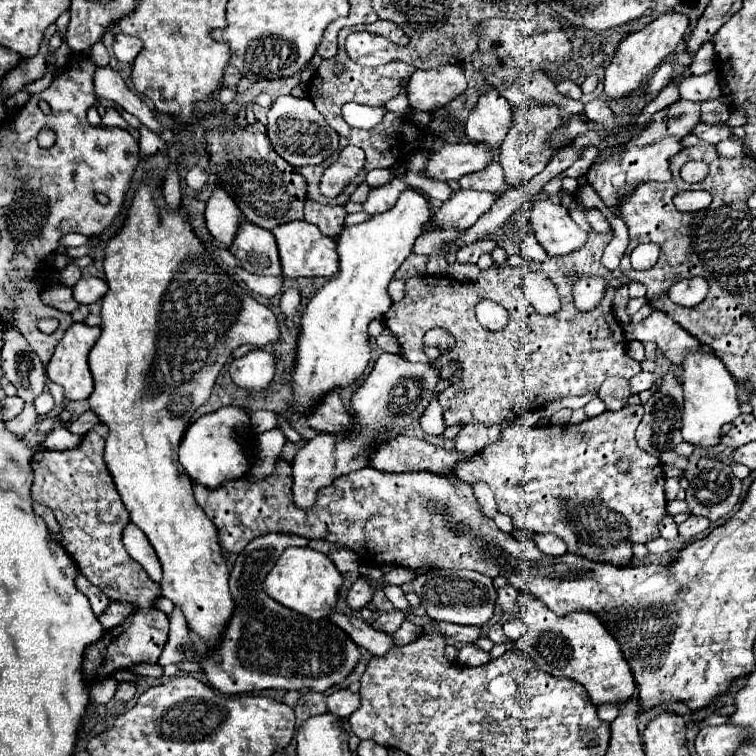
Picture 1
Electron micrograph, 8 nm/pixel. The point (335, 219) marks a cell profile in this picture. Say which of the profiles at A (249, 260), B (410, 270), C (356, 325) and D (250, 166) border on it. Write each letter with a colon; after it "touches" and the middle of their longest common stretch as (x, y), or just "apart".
A: apart
B: apart
C: touches (339, 230)
D: touches (303, 210)

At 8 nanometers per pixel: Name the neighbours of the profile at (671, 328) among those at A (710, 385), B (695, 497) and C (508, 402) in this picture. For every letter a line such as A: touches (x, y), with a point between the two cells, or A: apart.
A: touches (689, 351)
B: apart
C: touches (624, 334)

